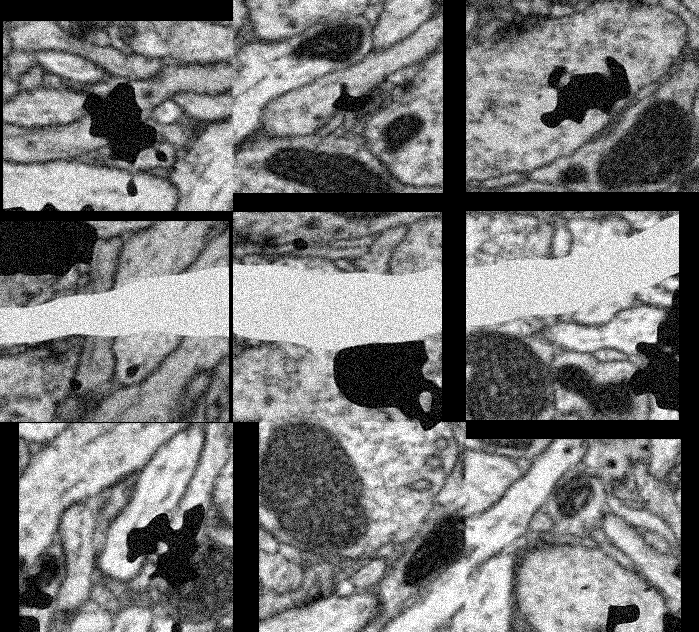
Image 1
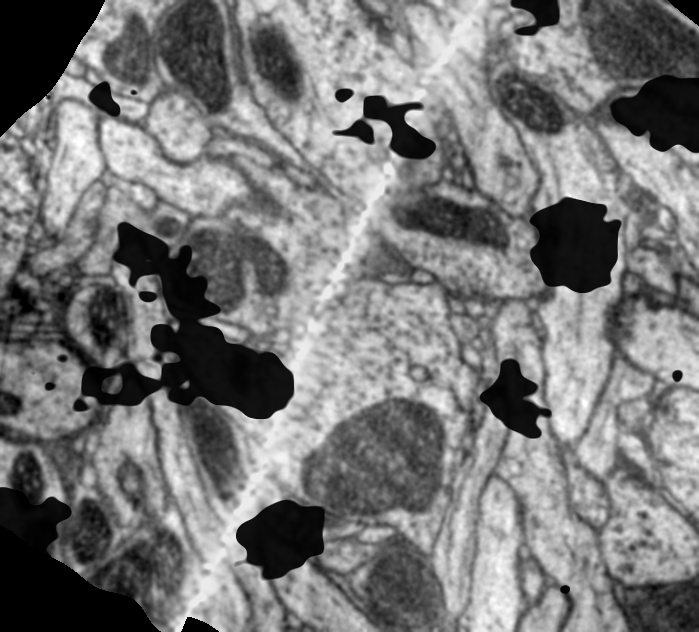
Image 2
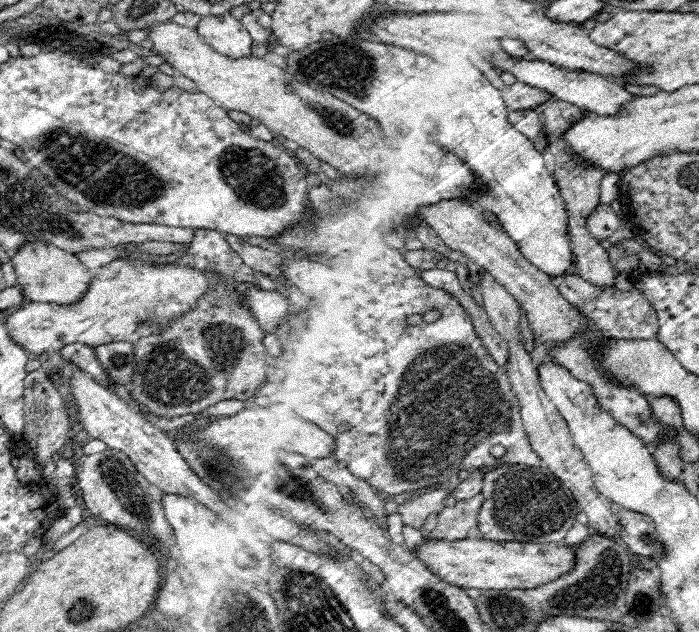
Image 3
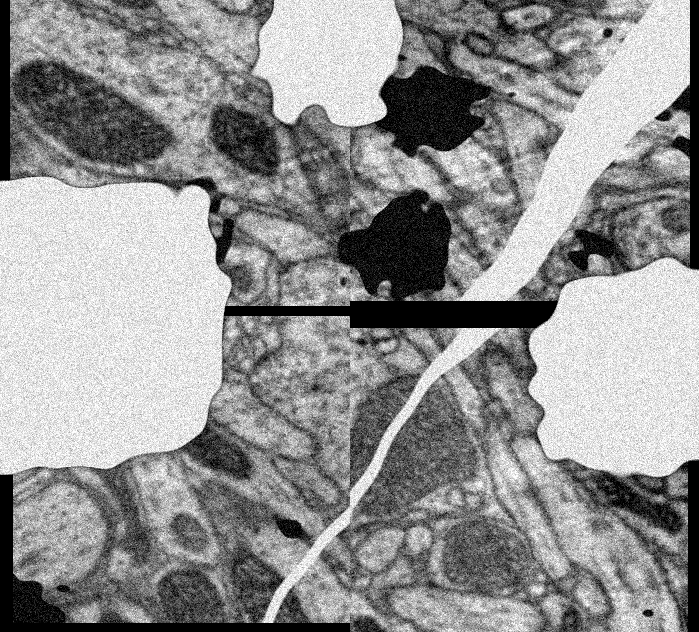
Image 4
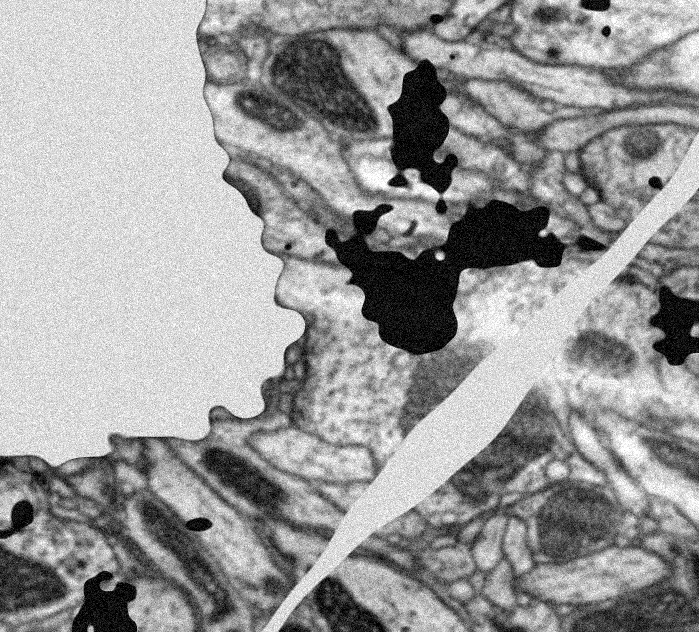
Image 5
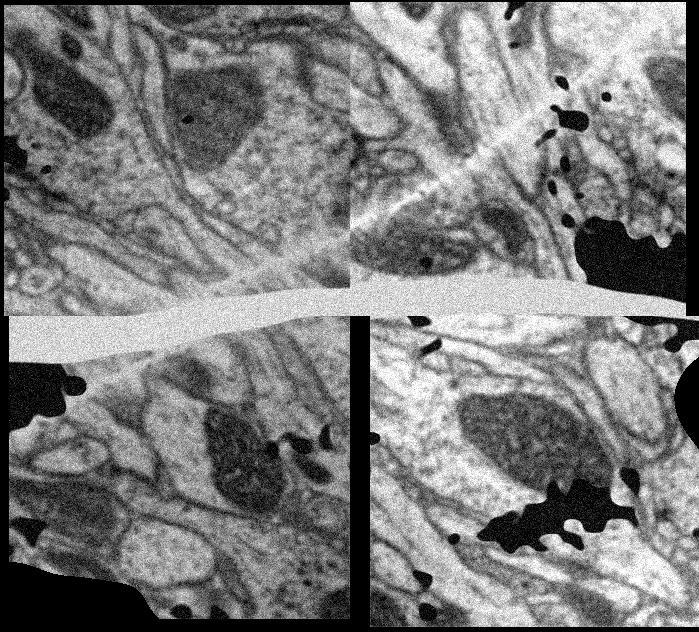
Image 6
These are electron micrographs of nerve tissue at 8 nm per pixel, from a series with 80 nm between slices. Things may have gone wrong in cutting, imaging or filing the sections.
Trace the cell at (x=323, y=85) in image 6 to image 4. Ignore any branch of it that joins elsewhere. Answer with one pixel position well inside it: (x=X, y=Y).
(x=235, y=406)

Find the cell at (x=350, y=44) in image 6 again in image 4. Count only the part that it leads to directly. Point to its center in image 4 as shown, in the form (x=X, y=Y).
(x=303, y=474)

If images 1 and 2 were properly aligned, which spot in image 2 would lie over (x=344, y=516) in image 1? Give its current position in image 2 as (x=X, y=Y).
(x=328, y=467)

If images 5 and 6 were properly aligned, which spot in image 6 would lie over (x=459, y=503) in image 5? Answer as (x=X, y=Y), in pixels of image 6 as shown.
(x=282, y=57)

